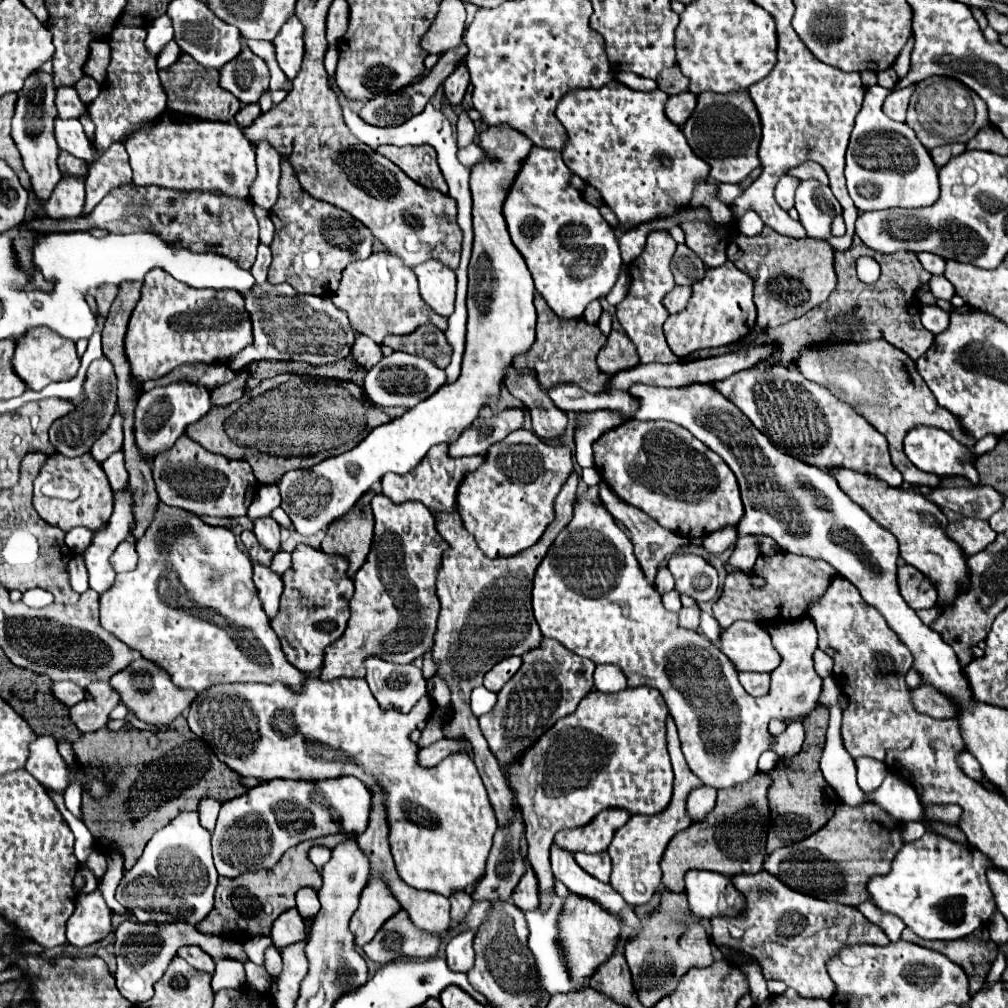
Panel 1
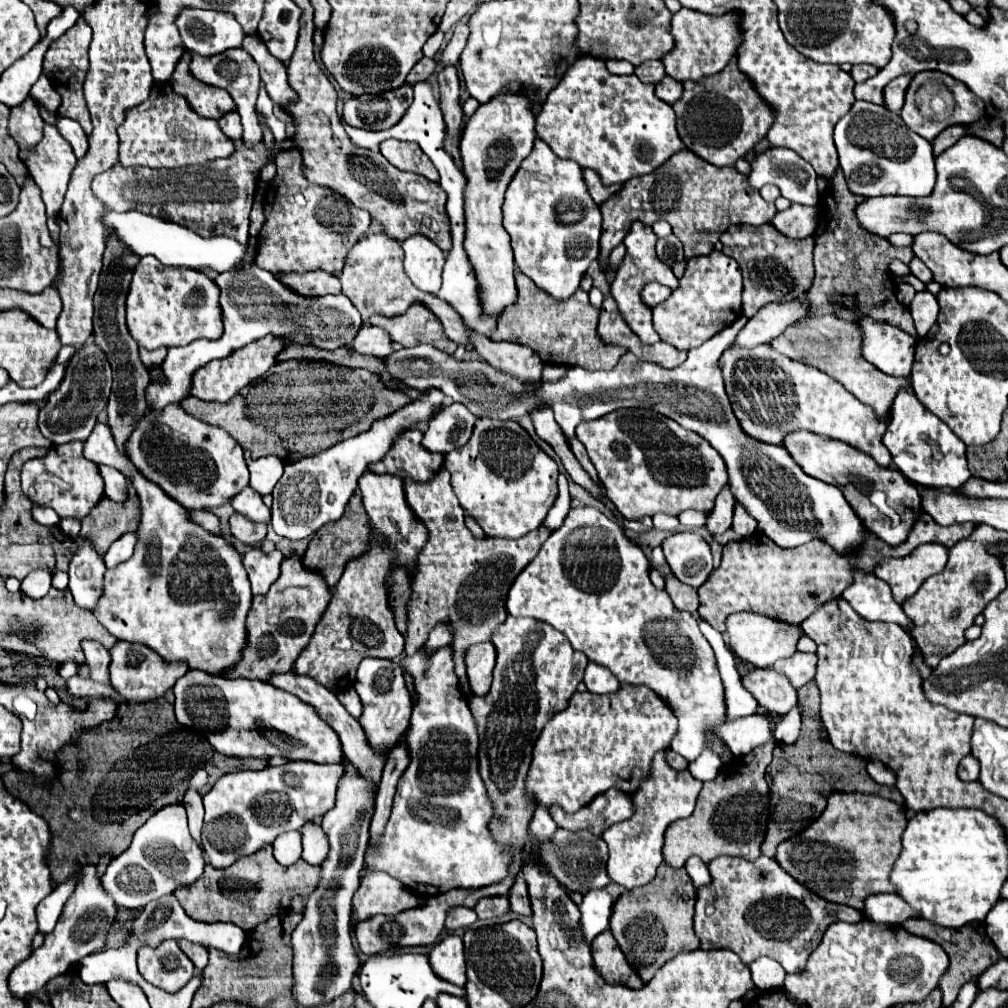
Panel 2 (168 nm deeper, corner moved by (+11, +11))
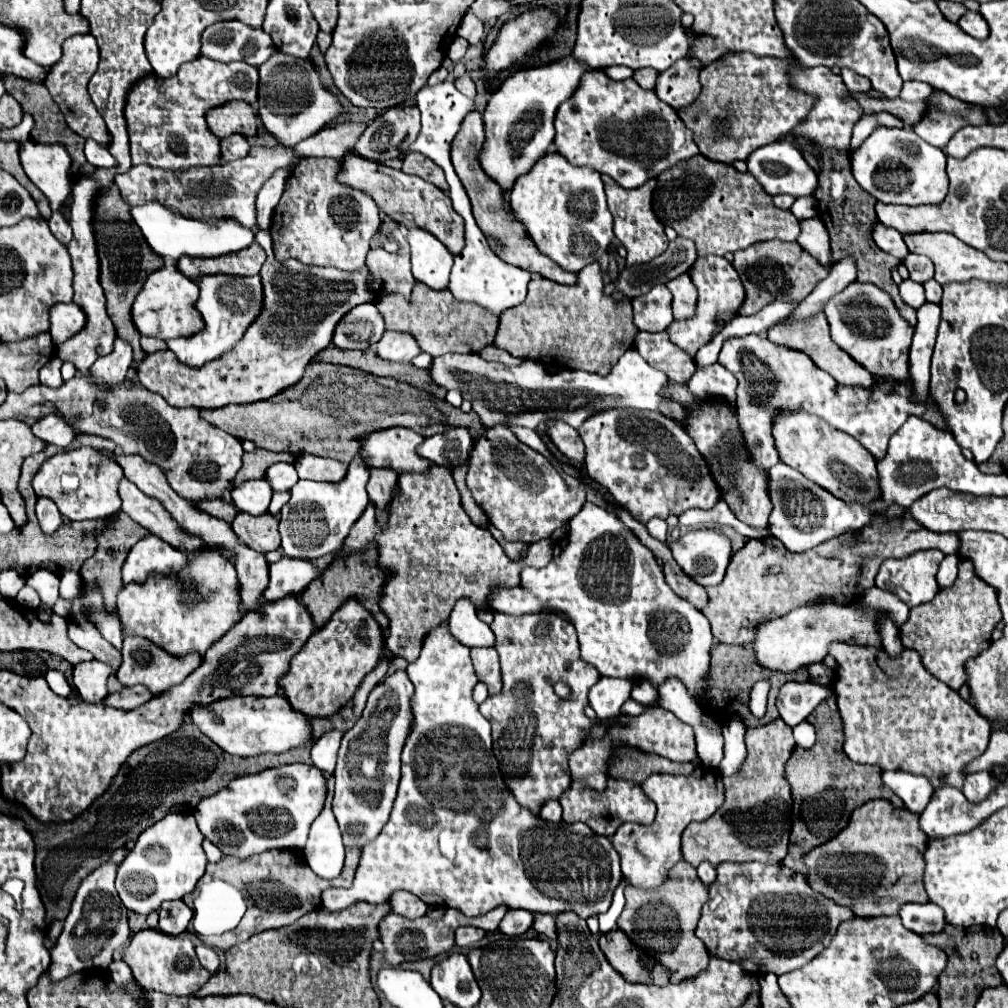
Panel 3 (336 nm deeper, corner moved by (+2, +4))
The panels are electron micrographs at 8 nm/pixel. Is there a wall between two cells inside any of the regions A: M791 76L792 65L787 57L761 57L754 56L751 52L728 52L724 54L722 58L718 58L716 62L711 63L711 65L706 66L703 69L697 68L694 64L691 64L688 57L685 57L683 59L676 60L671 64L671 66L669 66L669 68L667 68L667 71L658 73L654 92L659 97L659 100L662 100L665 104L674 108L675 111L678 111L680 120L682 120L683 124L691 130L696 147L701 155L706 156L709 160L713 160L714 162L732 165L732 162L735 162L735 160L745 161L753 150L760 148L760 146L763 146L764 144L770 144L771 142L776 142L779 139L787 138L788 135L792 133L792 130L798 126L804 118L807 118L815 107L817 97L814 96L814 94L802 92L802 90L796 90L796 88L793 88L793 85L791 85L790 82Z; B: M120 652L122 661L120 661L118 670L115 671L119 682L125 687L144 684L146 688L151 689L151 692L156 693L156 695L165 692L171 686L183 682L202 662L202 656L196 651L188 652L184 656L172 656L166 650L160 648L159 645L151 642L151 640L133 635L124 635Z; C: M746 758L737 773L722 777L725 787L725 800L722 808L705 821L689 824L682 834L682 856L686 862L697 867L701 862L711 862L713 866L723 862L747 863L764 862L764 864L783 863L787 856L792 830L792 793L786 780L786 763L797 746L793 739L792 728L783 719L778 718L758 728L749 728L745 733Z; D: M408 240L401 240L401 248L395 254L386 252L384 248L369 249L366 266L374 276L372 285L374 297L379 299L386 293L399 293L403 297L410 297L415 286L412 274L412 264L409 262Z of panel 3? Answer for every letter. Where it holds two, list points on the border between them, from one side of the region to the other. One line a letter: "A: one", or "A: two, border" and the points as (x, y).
A: two, border (700, 69), (698, 78), (701, 88), (698, 95), (691, 103), (683, 106), (678, 111)
B: one
C: one
D: one

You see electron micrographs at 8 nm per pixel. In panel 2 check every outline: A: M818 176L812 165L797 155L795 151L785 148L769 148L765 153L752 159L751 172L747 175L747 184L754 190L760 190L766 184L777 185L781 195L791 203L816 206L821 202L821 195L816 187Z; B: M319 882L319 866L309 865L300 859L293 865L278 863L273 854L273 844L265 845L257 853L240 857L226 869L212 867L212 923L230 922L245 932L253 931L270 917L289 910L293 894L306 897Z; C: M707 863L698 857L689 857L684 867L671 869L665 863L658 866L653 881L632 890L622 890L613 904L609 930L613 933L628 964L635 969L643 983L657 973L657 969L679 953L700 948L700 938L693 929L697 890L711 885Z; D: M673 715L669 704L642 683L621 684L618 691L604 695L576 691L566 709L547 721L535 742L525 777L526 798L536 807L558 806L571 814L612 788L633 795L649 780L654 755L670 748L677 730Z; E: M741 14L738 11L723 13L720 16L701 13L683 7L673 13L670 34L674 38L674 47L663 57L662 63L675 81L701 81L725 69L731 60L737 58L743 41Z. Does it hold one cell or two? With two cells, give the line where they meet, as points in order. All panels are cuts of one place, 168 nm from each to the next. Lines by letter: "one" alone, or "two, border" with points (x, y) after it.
A: one
B: one
C: two, border (684, 866), (690, 883), (696, 890)
D: one
E: one

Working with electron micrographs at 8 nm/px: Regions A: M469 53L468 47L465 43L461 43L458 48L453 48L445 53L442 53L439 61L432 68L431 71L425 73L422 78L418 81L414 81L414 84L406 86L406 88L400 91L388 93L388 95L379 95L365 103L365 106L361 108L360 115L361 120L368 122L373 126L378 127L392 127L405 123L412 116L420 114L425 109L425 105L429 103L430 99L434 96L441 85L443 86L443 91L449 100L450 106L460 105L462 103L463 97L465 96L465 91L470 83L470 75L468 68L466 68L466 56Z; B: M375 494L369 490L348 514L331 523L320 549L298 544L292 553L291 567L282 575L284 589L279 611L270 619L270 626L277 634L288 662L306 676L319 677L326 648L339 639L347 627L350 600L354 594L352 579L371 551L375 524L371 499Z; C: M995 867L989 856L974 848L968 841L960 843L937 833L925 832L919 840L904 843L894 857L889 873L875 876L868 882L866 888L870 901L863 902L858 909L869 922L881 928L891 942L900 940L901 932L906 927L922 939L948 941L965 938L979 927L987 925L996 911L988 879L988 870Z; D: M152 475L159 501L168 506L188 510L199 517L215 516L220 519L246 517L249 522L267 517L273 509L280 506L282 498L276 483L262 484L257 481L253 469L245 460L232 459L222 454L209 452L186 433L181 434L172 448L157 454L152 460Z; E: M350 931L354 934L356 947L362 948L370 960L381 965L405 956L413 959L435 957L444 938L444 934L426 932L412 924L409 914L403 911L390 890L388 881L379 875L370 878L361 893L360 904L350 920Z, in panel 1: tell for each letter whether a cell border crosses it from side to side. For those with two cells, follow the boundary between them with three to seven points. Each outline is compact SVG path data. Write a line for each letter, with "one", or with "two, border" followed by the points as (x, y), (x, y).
A: two, border (464, 64), (460, 64), (442, 84)
B: two, border (319, 549), (326, 553), (343, 556), (347, 561), (346, 575), (351, 579)
C: two, border (870, 901), (882, 910), (895, 914), (905, 927)
D: two, border (260, 485), (256, 489), (256, 493), (247, 508), (246, 516)
E: two, border (402, 909), (398, 910), (361, 947)

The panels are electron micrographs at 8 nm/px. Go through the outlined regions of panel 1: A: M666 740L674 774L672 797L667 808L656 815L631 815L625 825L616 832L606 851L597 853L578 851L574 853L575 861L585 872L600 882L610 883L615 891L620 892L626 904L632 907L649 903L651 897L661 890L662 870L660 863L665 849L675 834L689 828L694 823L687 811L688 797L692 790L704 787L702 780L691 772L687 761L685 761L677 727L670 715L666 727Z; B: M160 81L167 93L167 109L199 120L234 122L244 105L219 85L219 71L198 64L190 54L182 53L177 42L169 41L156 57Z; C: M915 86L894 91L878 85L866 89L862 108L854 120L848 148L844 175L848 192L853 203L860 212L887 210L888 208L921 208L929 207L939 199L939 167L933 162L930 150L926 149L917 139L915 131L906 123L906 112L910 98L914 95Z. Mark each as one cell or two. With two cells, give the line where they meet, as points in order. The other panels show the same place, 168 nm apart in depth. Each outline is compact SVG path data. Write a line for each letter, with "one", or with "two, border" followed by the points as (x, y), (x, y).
A: two, border (605, 851), (611, 860), (610, 882)
B: two, border (181, 52), (173, 63), (159, 71)
C: two, border (893, 90), (884, 99), (881, 106), (882, 111), (888, 117), (905, 123)

